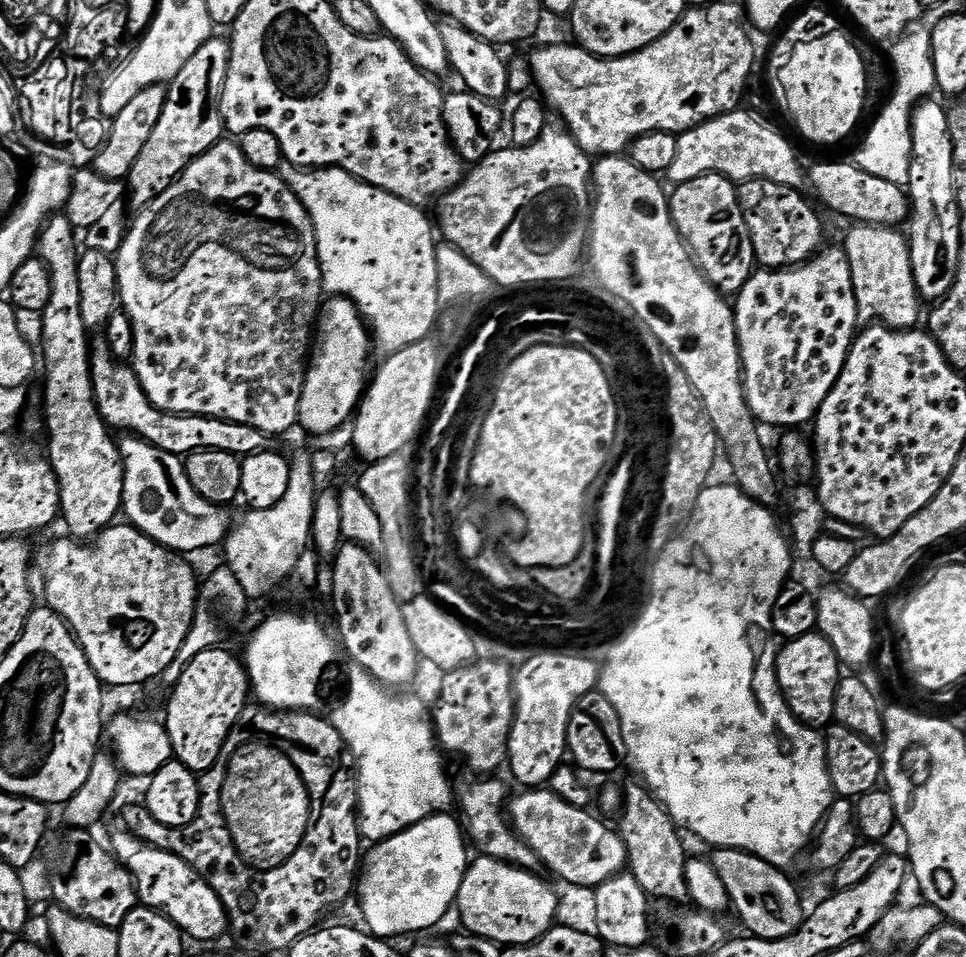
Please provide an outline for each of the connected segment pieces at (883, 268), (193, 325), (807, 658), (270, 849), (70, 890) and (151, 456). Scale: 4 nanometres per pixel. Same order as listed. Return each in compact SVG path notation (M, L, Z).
M856 224L842 242L849 259L854 298L857 299L857 318L864 326L885 324L887 328L912 330L921 323L922 299L911 270L908 238L895 228L880 228L876 224Z
M224 138L213 148L206 150L206 154L202 154L194 162L190 162L190 166L186 166L186 170L182 175L179 176L162 195L158 198L154 198L154 202L150 202L150 206L146 206L142 211L135 213L134 219L136 219L136 221L134 221L133 224L131 221L131 223L127 225L121 248L118 249L114 255L114 259L116 262L116 269L118 270L118 286L120 287L120 304L122 305L122 312L128 315L128 320L132 323L132 360L130 359L130 364L135 371L136 377L140 380L140 385L145 394L147 394L148 400L154 407L159 408L162 412L175 414L177 416L208 416L212 420L229 420L235 424L254 426L258 430L262 430L265 436L269 438L280 436L283 432L290 431L292 427L295 429L300 418L302 386L304 385L304 379L308 373L310 353L314 347L314 329L318 323L322 301L326 296L324 283L322 282L320 259L318 258L318 250L316 249L316 239L314 238L314 226L310 222L310 218L306 214L306 210L302 206L302 202L299 198L284 185L284 181L280 179L275 171L256 169L243 156L243 151L239 143Z
M819 631L787 641L776 653L776 677L788 708L807 728L824 730L835 721L835 692L842 665L834 646Z
M264 742L249 743L232 755L227 766L227 776L223 782L220 801L240 857L256 872L269 872L288 861L304 841L305 832L310 825L310 799L301 773L289 757L275 745L260 743Z
M68 830L48 856L48 884L59 907L75 916L85 916L107 928L119 930L126 914L138 907L136 883L131 874L88 830Z
M124 438L119 441L120 457L124 460L124 506L123 515L127 523L133 524L139 532L145 532L154 542L158 542L164 548L170 548L173 552L189 554L188 552L200 552L203 548L212 548L223 545L230 535L230 521L223 507L212 504L194 486L190 486L190 478L184 469L184 460L181 457L163 452L148 444L144 440Z

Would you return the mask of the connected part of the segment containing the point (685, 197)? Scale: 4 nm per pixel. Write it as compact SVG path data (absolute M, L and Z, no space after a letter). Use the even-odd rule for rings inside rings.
M717 172L690 178L690 182L682 182L671 189L668 209L678 234L688 245L704 277L721 294L739 294L757 263L737 185Z

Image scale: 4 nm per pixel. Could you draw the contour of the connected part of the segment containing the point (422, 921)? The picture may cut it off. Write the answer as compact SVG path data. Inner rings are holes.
M452 814L431 816L390 838L373 843L369 847L372 849L363 853L362 867L358 873L358 896L360 892L360 908L368 923L367 931L381 938L408 936L411 932L424 932L434 927L448 911L451 913L470 863L467 847L461 821Z

